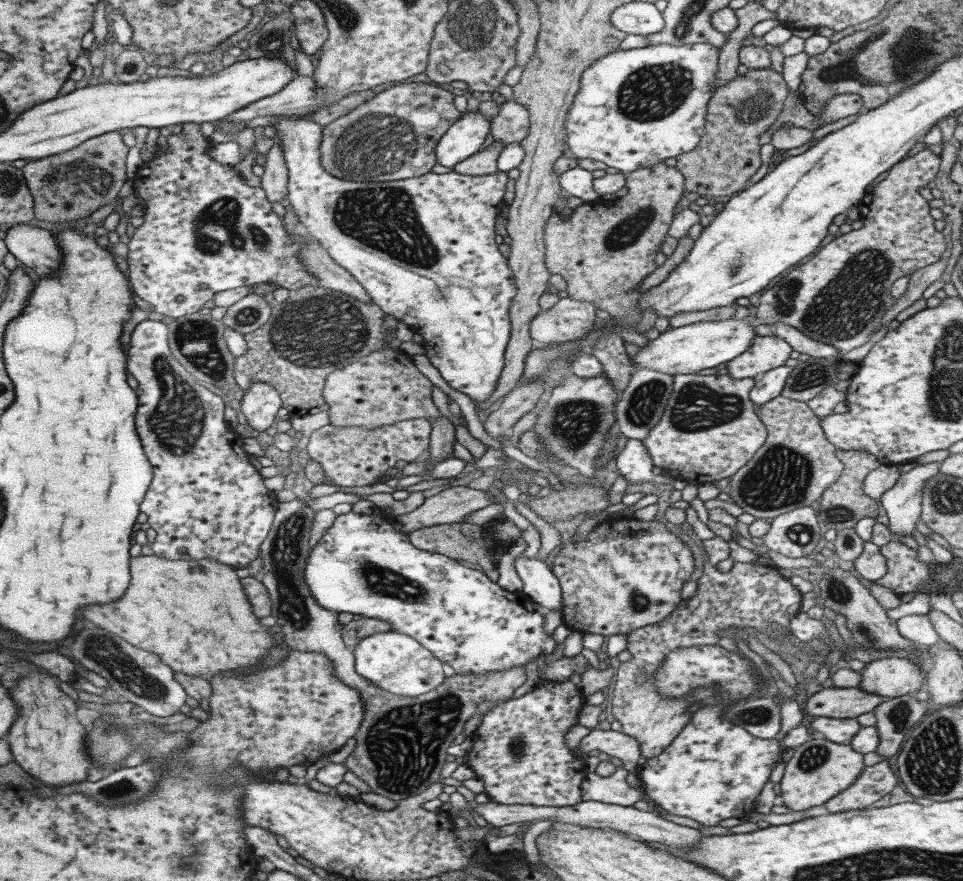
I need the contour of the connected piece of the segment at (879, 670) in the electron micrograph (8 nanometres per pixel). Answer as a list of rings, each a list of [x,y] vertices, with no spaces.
[[[882,657],[871,660],[861,672],[859,687],[866,693],[884,698],[915,694],[924,688],[927,672],[912,660],[900,657]]]

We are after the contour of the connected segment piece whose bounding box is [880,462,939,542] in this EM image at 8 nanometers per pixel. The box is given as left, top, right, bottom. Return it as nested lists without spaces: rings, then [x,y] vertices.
[[[932,462],[927,464],[919,464],[911,469],[909,472],[900,473],[896,484],[891,486],[882,495],[880,504],[885,508],[889,520],[888,528],[892,532],[893,540],[900,542],[900,536],[913,536],[914,530],[916,530],[916,523],[921,518],[922,512],[922,491],[924,490],[924,483],[934,476],[934,473],[938,472],[939,463]]]

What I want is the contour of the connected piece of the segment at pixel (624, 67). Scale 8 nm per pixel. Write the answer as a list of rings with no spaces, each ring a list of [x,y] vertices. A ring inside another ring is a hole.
[[[708,43],[647,45],[642,48],[628,50],[618,49],[612,53],[608,53],[604,57],[600,57],[582,74],[579,92],[575,96],[570,108],[568,120],[565,125],[567,130],[567,148],[570,151],[570,155],[577,159],[588,158],[602,161],[607,166],[612,166],[612,168],[616,168],[623,173],[628,173],[640,170],[640,168],[654,166],[654,164],[664,163],[668,158],[676,158],[679,155],[695,150],[704,137],[704,128],[707,125],[708,104],[717,88],[715,85],[717,84],[718,60],[719,48]]]

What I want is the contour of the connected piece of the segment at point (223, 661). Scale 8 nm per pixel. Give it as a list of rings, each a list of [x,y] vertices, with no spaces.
[[[155,555],[132,558],[132,582],[120,600],[82,606],[80,610],[84,619],[92,622],[90,625],[113,632],[136,648],[156,653],[172,672],[208,679],[225,670],[256,666],[270,646],[278,645],[268,628],[261,626],[252,613],[236,569],[214,560],[166,560]]]

